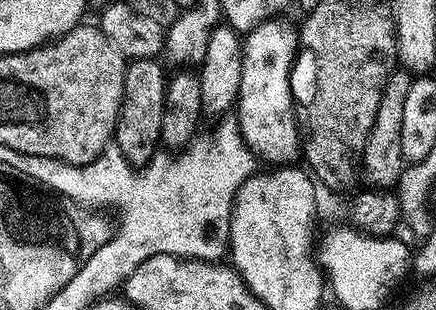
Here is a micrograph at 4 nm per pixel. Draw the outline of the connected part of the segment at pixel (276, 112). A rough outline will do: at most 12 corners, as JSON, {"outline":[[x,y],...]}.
{"outline":[[270,21],[243,42],[237,120],[256,156],[301,157],[291,99],[299,38]]}

